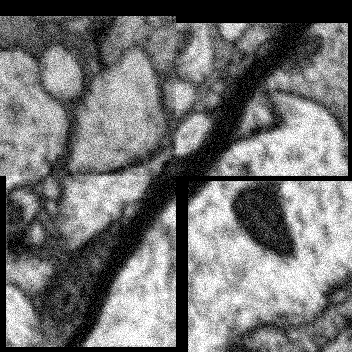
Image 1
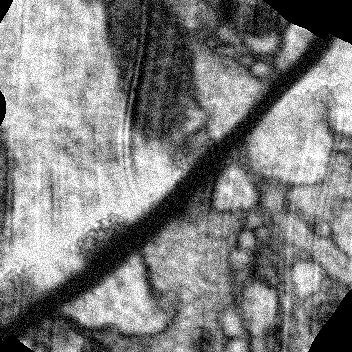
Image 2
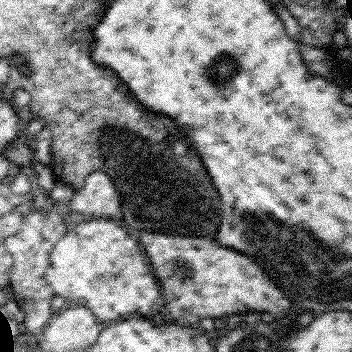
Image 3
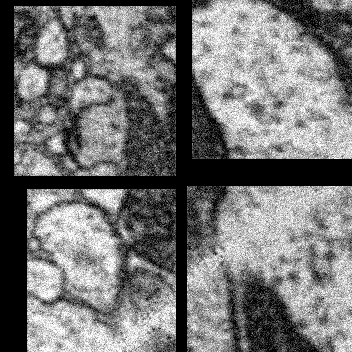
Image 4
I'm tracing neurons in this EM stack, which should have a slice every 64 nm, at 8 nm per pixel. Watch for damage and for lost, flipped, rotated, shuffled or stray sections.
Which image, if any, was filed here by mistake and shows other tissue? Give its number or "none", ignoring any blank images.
none

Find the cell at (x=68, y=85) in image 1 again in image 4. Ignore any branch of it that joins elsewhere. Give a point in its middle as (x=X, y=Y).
(x=40, y=278)

